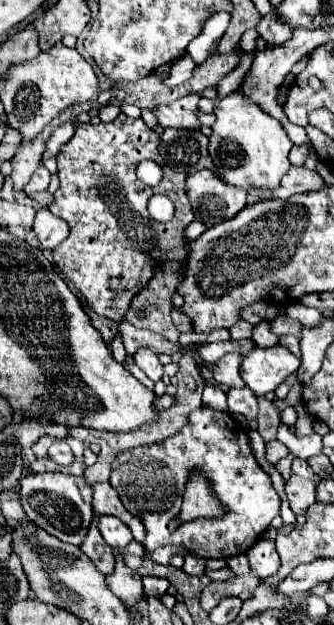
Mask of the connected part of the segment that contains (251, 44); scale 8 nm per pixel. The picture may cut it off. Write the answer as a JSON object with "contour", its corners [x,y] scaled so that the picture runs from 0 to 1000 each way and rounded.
{"contour":[[[766,48],[737,50],[722,61],[722,77],[731,83],[760,83],[766,66],[775,61],[772,51]]]}

